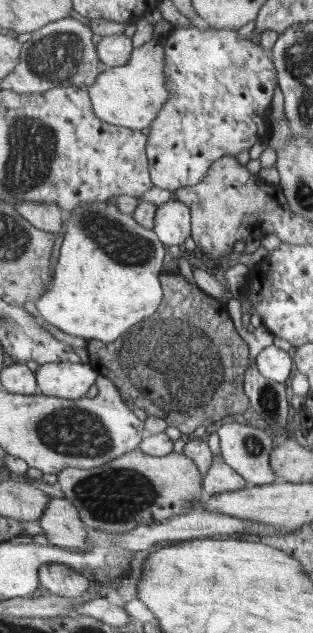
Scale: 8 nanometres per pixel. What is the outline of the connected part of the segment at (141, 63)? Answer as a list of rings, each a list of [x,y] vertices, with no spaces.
[[[152,38],[133,50],[128,64],[107,67],[96,83],[87,90],[97,118],[137,131],[152,126],[170,99],[170,90],[166,86],[164,72],[166,59],[164,42],[159,38]]]

